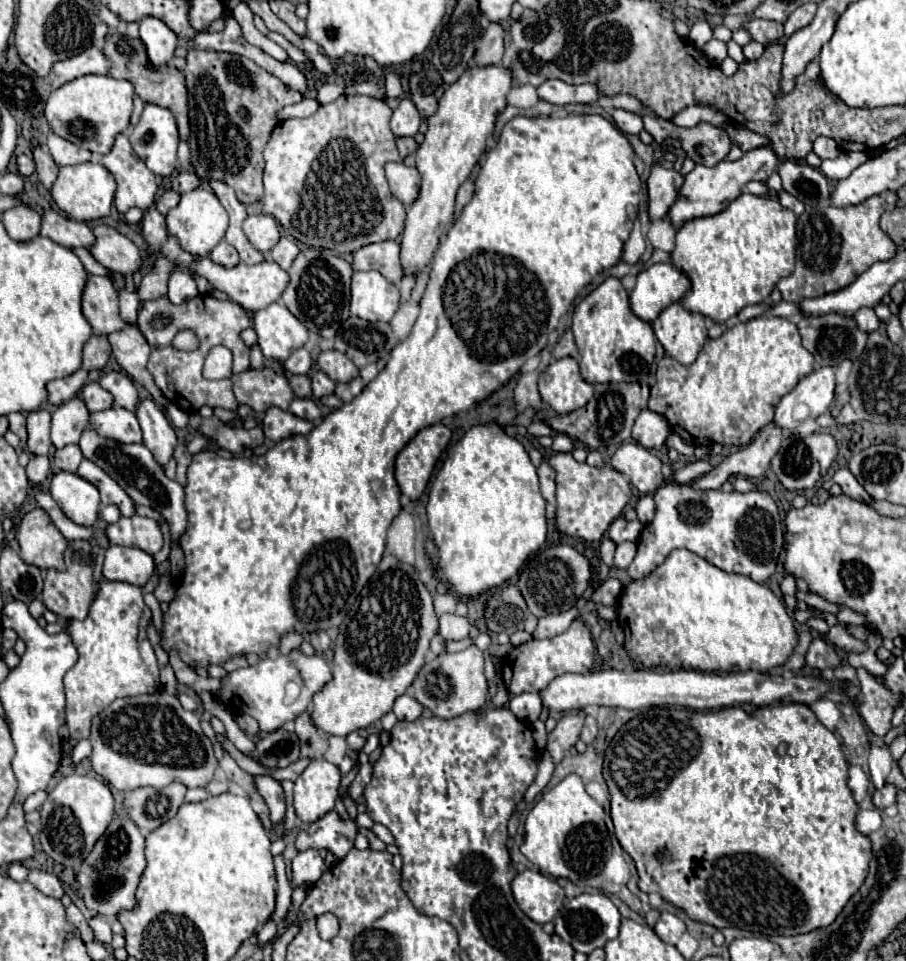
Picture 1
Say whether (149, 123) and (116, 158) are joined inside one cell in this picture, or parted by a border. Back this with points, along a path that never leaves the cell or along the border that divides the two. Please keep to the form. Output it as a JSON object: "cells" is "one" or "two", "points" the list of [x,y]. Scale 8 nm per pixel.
{"cells":"two","points":[[128,132],[130,144],[132,145],[134,152],[146,163],[146,166],[148,166],[148,168],[155,175],[157,175],[159,179]]}

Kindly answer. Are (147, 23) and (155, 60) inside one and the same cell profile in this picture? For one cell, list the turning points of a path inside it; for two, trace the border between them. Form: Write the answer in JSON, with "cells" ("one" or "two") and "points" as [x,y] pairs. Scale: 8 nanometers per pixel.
{"cells":"one","points":[[153,42]]}

